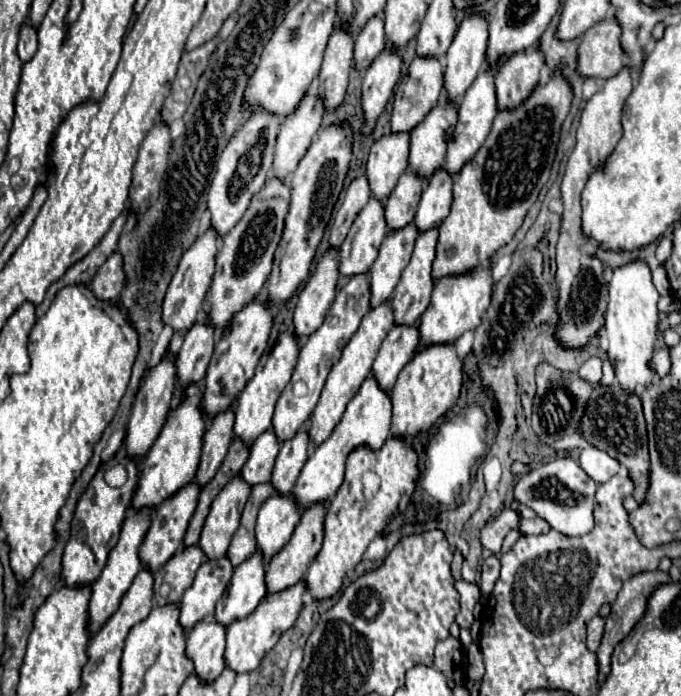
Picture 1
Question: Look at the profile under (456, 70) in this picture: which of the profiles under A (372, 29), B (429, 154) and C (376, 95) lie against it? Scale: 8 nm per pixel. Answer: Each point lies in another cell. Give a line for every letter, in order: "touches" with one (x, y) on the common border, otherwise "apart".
A: apart
B: touches (451, 97)
C: apart

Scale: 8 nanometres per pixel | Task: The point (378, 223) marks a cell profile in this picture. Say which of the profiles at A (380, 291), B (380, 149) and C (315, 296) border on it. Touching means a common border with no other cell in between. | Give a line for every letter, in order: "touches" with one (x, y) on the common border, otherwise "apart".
A: touches (377, 251)
B: touches (378, 198)
C: touches (338, 265)

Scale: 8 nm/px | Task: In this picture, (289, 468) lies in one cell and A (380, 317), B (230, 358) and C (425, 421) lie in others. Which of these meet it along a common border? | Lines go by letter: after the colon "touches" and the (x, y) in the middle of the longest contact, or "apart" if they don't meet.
A: touches (309, 436)
B: apart
C: apart

